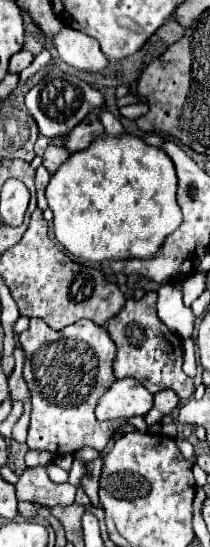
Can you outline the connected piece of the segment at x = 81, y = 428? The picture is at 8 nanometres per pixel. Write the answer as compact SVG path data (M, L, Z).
M32 317L30 327L20 333L18 339L26 353L24 381L32 393L32 415L26 439L28 449L44 449L54 455L66 455L88 445L102 451L126 423L136 427L138 433L146 433L144 419L100 423L94 417L94 407L100 395L104 395L116 381L112 373L116 345L104 327L94 325L90 319L82 319L62 331L54 331L42 319Z

